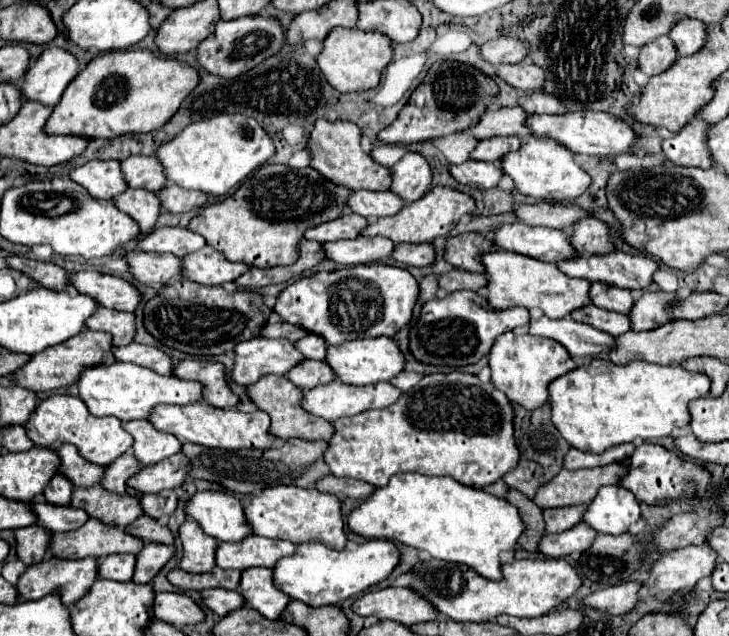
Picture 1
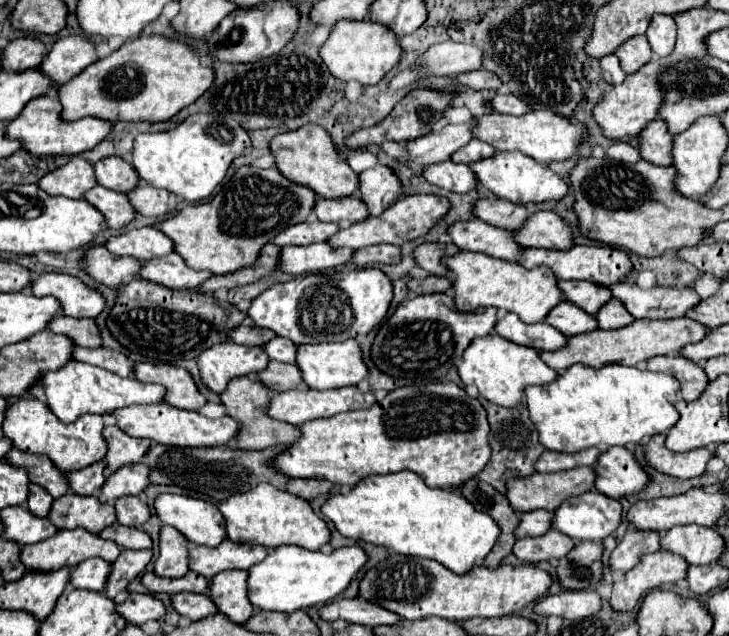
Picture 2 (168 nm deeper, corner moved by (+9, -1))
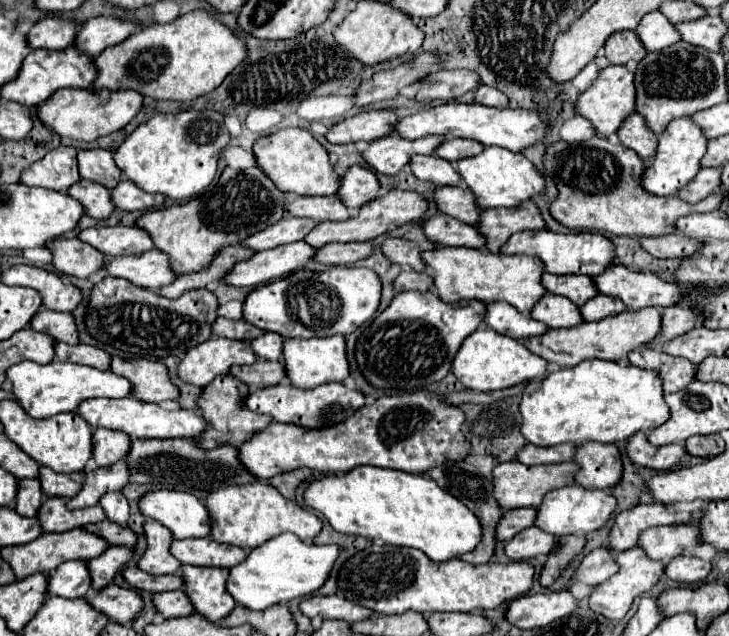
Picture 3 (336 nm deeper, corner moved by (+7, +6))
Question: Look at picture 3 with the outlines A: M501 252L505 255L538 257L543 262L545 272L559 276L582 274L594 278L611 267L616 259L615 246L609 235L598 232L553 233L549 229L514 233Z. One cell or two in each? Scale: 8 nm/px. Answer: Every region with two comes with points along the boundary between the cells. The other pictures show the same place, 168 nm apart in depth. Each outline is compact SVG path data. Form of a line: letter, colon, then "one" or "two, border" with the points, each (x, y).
A: one

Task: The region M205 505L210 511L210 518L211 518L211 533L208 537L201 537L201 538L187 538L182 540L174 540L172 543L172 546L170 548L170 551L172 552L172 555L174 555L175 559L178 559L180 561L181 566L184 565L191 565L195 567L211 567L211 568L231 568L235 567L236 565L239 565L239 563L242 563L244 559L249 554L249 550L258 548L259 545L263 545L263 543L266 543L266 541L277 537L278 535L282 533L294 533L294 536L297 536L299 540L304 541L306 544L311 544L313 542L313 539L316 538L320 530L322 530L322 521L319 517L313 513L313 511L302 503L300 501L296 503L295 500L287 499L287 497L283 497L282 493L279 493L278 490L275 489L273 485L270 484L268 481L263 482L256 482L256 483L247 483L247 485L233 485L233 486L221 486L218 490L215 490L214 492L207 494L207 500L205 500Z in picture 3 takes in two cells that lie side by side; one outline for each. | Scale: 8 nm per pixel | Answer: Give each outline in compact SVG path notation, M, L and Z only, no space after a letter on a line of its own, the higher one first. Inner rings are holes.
M268 481L247 483L247 485L221 486L218 490L207 494L205 505L210 511L211 518L209 537L218 541L219 544L235 545L235 547L247 551L258 548L266 541L287 532L294 533L294 536L297 536L299 540L311 544L313 539L319 535L323 526L321 519L311 509L305 507L300 501L296 503L295 500L283 497L282 493L279 493Z
M212 537L174 540L170 548L181 566L231 568L242 563L248 556L247 550L235 545L219 544Z

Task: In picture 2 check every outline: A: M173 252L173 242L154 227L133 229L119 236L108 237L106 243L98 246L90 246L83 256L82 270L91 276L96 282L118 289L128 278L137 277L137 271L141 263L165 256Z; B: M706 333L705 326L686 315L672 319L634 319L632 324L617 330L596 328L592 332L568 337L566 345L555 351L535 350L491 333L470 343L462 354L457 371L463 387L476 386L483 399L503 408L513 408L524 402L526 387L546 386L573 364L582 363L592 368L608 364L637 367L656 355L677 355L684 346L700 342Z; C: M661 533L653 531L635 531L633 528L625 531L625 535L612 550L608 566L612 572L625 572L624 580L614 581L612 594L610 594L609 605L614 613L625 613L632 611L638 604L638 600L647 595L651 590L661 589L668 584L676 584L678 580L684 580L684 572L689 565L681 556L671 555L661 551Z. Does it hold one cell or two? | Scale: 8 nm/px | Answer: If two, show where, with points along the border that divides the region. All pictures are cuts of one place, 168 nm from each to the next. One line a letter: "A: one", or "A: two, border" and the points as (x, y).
A: two, border (103, 244), (103, 247), (114, 255), (129, 256), (140, 263)
B: two, border (539, 351), (539, 356), (558, 373)
C: two, border (660, 551), (645, 552), (626, 573)

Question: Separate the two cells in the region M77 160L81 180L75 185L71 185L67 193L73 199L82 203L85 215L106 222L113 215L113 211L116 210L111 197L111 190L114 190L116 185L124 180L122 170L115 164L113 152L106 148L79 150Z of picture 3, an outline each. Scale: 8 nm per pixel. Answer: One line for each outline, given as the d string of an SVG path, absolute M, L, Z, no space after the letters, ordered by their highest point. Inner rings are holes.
M106 148L79 150L77 160L81 179L95 181L110 190L124 180L122 170L114 162L113 152Z
M81 179L75 185L71 185L67 193L82 203L85 215L90 215L95 220L106 222L116 210L111 190L95 181Z

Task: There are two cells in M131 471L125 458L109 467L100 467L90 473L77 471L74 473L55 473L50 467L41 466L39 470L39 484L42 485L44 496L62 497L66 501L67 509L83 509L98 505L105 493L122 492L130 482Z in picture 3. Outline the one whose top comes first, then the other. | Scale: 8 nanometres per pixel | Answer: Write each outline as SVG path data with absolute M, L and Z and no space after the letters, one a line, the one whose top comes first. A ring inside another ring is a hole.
M125 458L109 467L100 467L86 473L82 490L78 495L66 500L67 509L83 509L98 505L105 493L122 492L130 482L131 471Z
M41 466L39 470L39 484L42 485L44 496L71 499L82 490L85 481L85 471L74 473L55 473L50 467Z

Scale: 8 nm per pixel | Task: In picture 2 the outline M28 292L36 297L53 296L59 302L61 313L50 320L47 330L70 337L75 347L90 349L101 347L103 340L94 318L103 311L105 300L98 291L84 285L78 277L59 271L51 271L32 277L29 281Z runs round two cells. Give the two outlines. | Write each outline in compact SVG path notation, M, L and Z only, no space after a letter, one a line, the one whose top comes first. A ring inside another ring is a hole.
M59 271L32 277L28 292L33 296L53 296L59 302L62 315L72 318L95 318L105 307L104 297L83 284L78 277Z
M59 313L48 323L47 330L68 336L75 347L99 348L102 345L101 332L93 318L72 318Z

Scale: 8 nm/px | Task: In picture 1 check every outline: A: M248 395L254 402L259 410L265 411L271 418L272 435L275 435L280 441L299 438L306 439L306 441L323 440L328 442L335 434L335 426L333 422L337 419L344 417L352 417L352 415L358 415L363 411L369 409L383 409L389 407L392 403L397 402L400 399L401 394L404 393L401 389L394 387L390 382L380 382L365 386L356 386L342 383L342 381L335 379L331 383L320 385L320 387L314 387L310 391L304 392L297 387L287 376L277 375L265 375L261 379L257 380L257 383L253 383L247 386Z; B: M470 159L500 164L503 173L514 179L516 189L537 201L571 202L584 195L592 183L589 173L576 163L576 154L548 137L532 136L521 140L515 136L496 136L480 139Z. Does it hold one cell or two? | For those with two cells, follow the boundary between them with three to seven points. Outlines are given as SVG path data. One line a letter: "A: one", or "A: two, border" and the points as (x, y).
A: two, border (304, 392), (301, 405), (309, 412), (332, 422)
B: two, border (524, 140), (518, 148), (511, 150), (501, 160), (501, 164)

